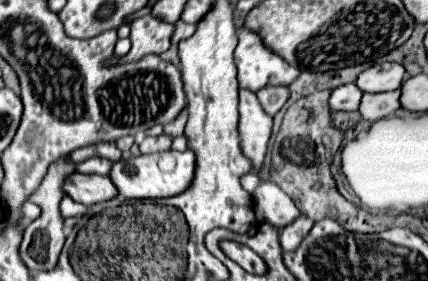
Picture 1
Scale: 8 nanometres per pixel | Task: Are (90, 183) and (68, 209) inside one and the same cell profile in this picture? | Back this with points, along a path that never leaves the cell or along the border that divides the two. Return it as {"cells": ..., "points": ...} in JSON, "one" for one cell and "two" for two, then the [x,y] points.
{"cells":"two","points":[[64,196],[69,196],[69,198],[72,198],[73,200],[75,200],[75,202],[84,204],[88,208]]}

